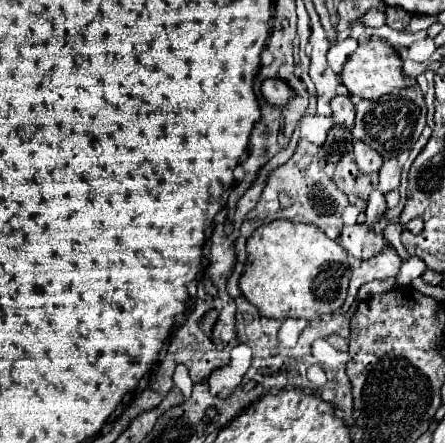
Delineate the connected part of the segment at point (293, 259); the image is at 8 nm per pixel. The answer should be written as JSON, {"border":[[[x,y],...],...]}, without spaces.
{"border":[[[273,221],[261,225],[247,243],[247,267],[241,277],[241,293],[261,309],[265,317],[315,319],[337,311],[347,295],[351,265],[347,251],[329,239],[319,227]]]}

